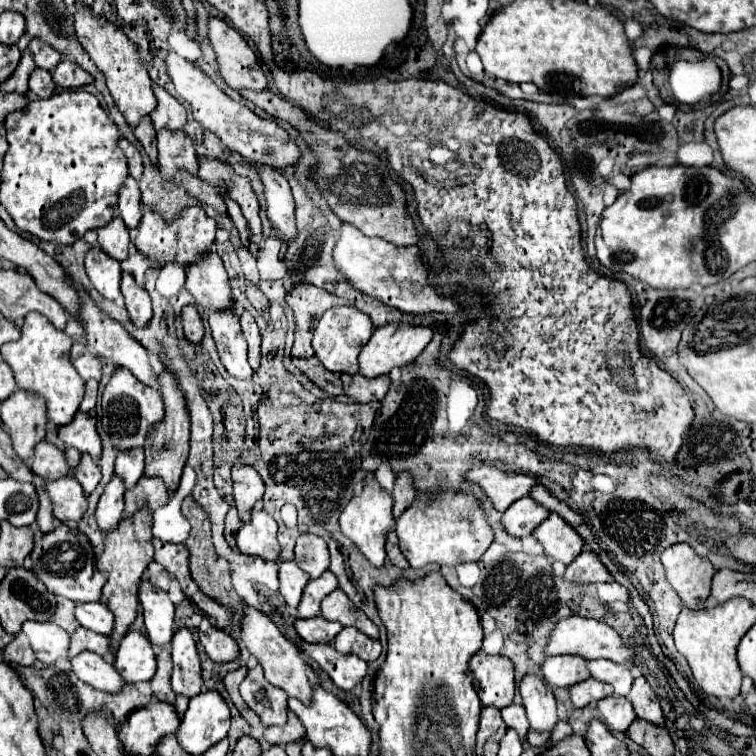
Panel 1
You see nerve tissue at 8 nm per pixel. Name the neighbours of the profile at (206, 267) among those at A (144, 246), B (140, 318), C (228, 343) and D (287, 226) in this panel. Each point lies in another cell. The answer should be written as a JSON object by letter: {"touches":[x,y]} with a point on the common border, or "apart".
{"A":{"touches":[198,259]},"B":"apart","C":{"touches":[220,310]},"D":"apart"}

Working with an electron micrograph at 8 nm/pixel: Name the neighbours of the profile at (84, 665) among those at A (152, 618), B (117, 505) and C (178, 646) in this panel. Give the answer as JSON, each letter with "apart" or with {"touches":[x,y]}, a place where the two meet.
{"A":"apart","B":"apart","C":"apart"}

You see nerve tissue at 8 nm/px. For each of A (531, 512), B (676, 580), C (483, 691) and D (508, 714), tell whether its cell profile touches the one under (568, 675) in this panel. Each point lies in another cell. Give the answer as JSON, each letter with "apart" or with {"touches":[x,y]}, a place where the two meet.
{"A":"apart","B":"apart","C":"apart","D":"apart"}

